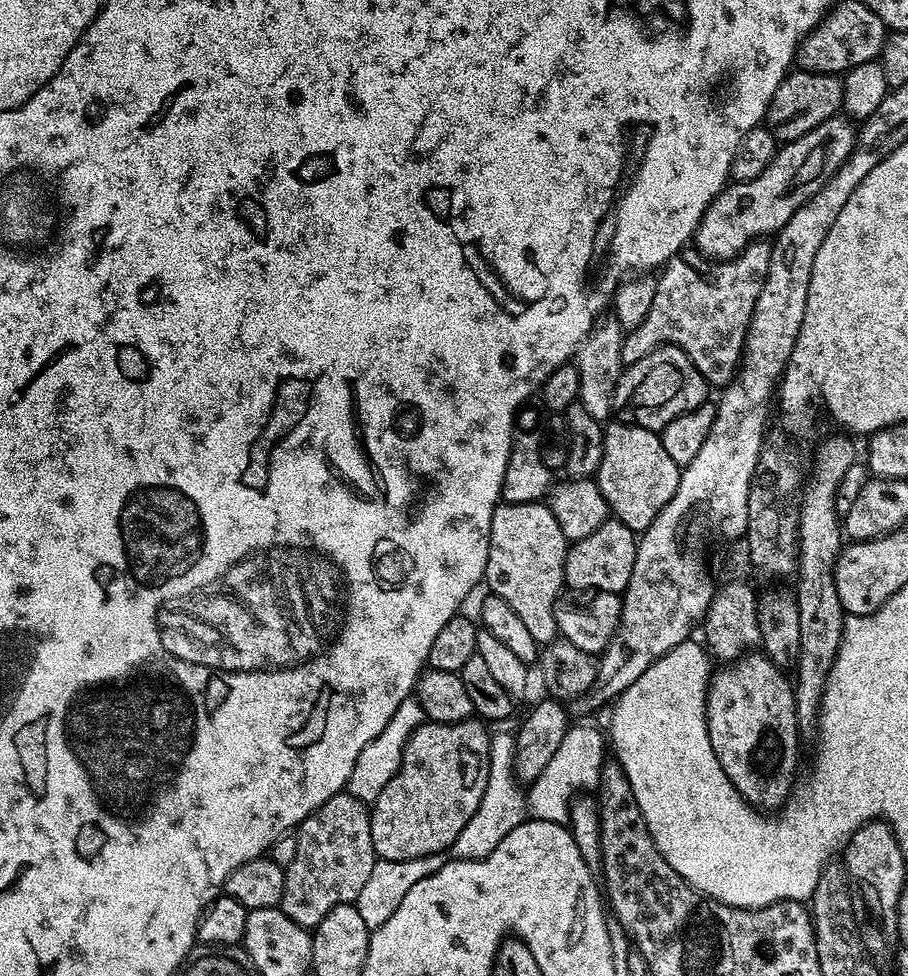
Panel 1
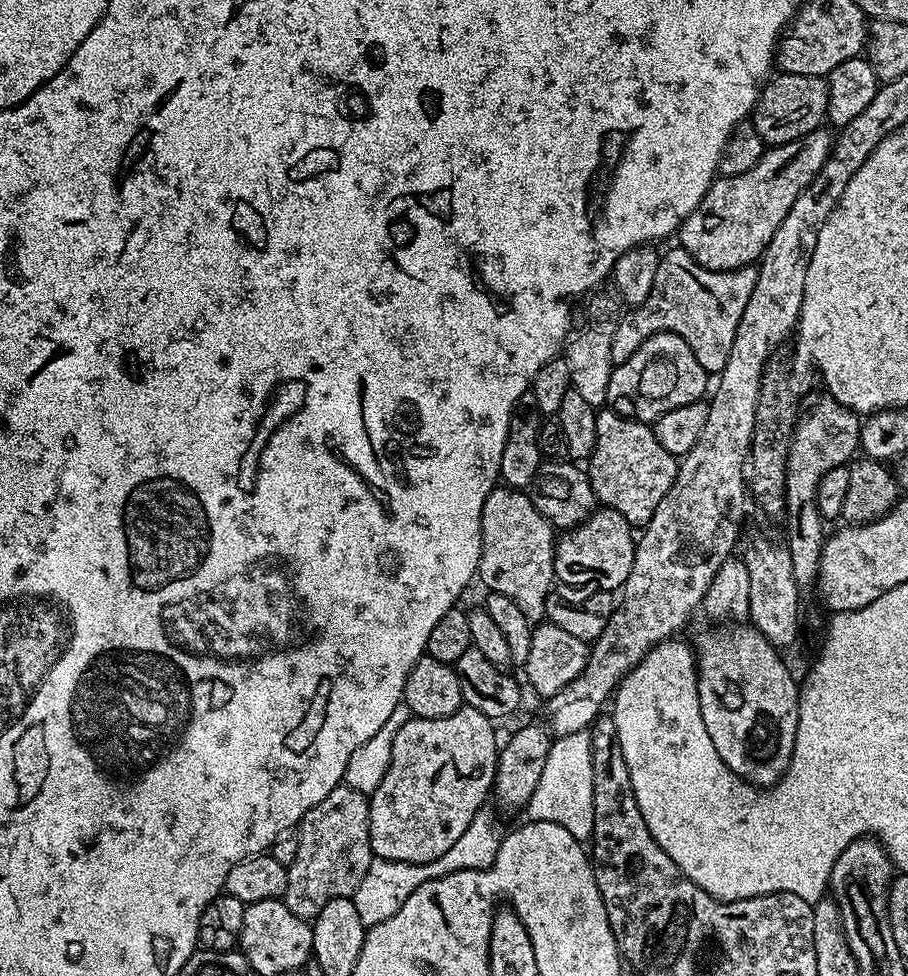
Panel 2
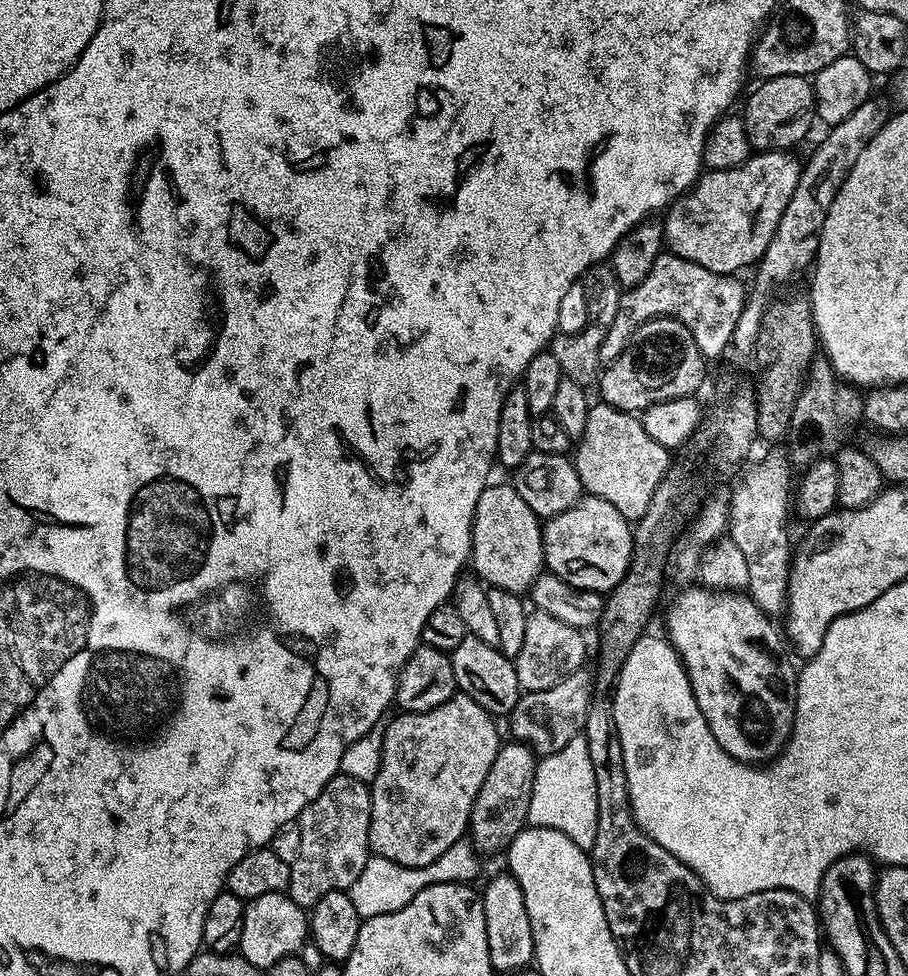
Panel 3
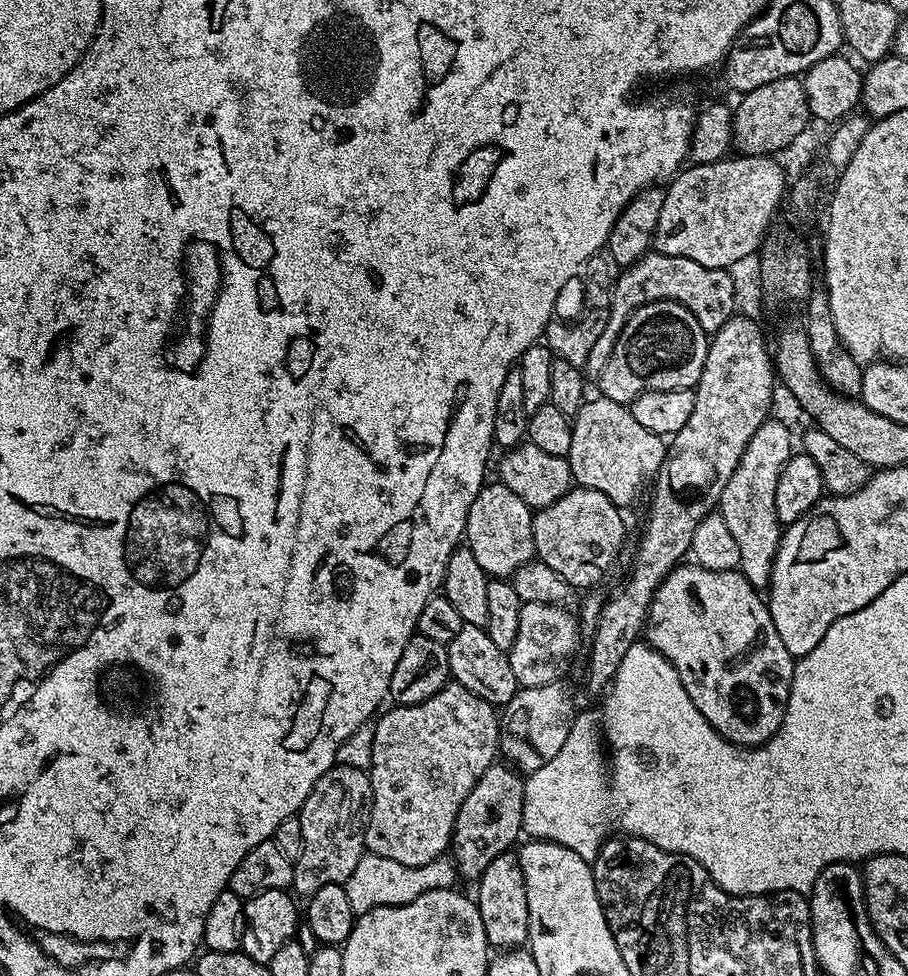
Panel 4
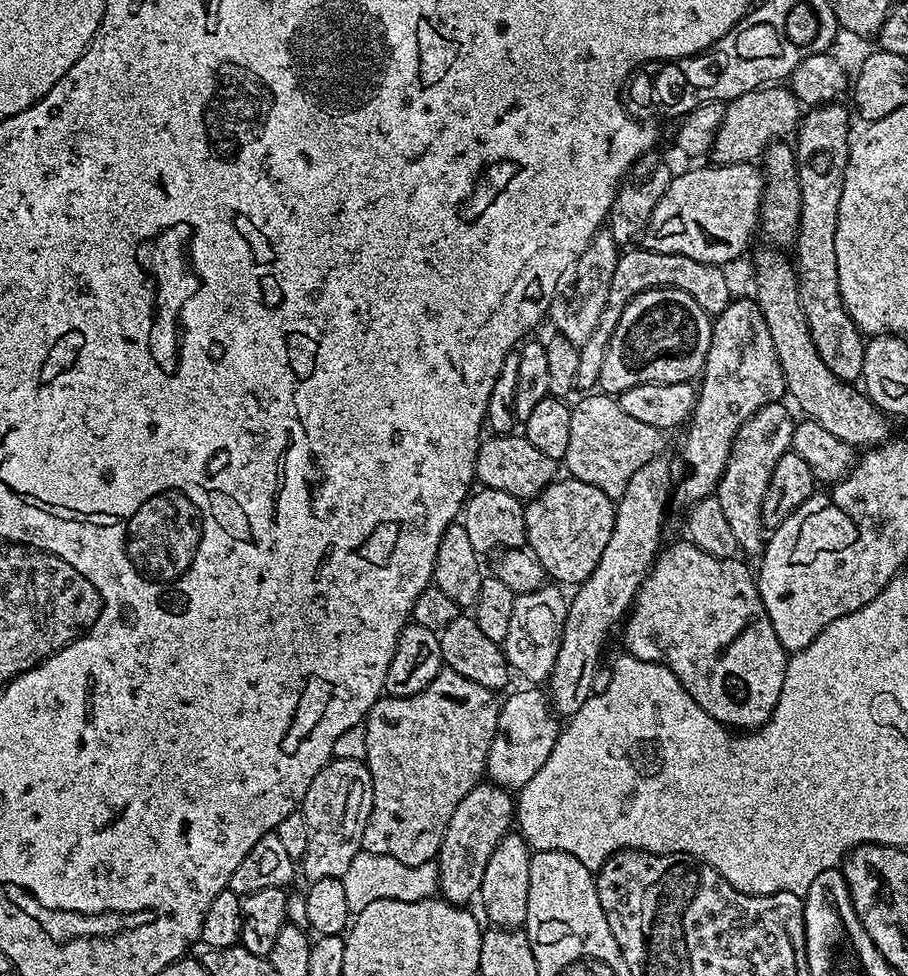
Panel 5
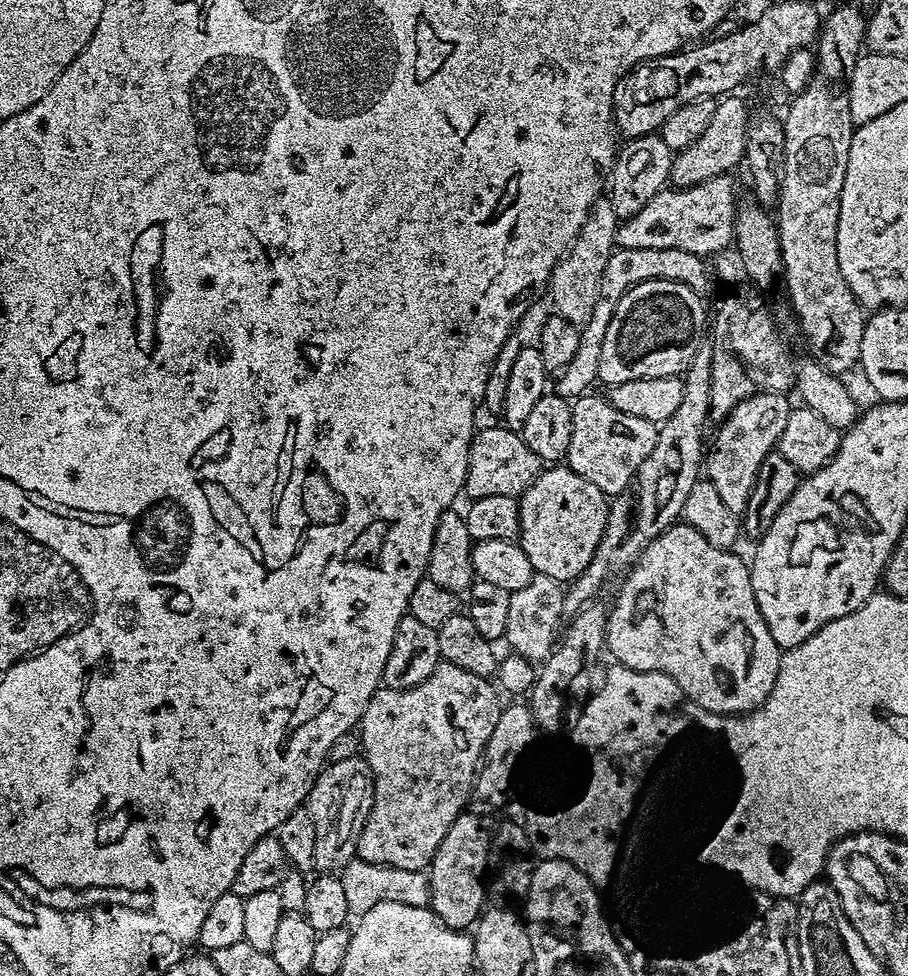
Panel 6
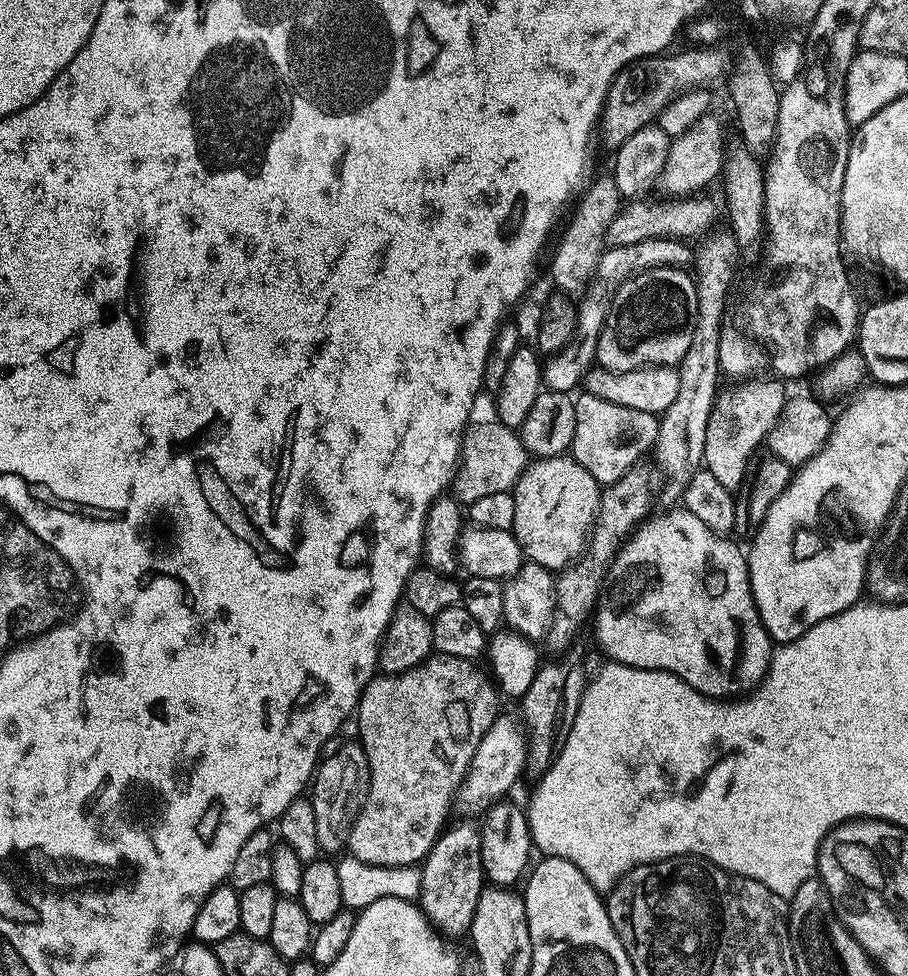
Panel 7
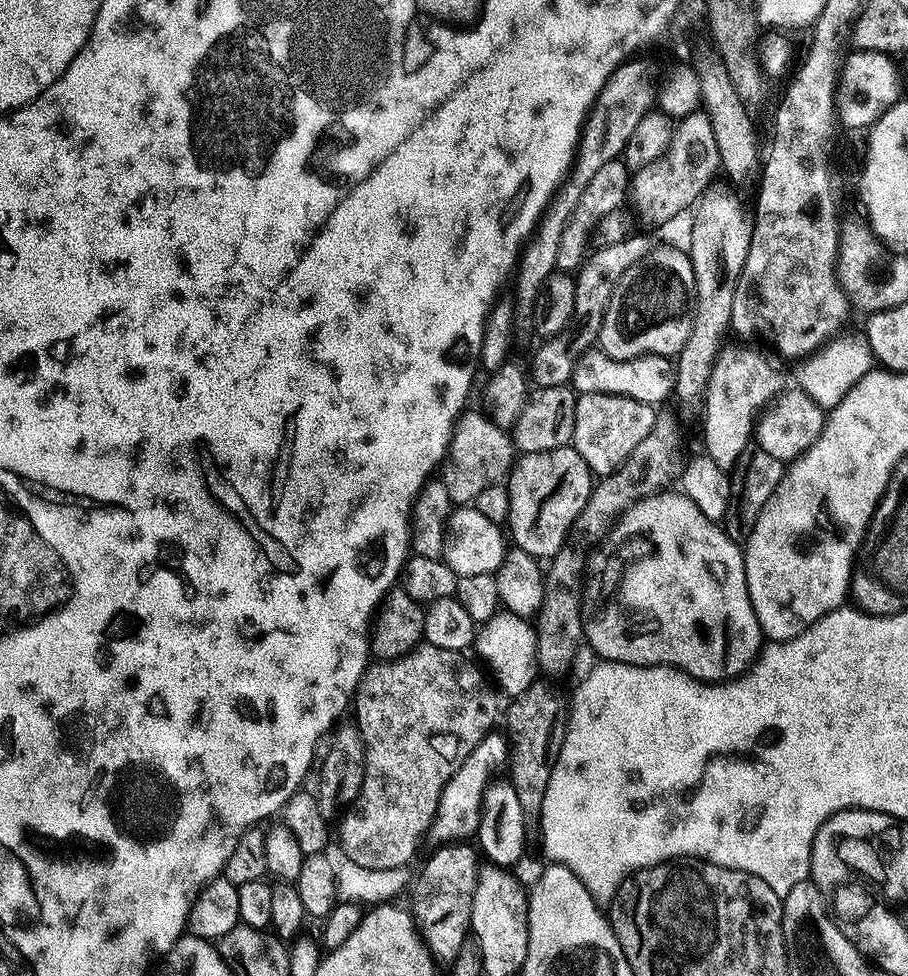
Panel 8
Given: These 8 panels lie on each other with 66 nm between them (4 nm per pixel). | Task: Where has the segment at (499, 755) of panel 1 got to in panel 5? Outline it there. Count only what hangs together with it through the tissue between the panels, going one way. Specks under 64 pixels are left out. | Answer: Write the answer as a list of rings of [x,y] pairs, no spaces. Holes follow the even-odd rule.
[[[362,850],[354,856],[341,880],[345,887],[349,913],[355,914],[379,900],[418,902],[435,897],[440,886],[440,865],[436,862],[429,862],[418,866],[406,866],[406,862],[398,862],[398,858],[370,854]]]

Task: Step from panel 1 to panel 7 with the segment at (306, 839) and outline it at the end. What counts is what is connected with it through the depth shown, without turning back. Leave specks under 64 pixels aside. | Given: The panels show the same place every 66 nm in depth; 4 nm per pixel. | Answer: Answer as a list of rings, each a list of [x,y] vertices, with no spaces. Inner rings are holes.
[[[359,742],[344,744],[341,748],[330,752],[319,761],[314,779],[310,784],[310,799],[314,806],[314,818],[318,821],[318,840],[321,853],[324,854],[345,851],[352,823],[356,821],[356,816],[366,802],[366,794],[370,786],[370,770],[363,744]]]

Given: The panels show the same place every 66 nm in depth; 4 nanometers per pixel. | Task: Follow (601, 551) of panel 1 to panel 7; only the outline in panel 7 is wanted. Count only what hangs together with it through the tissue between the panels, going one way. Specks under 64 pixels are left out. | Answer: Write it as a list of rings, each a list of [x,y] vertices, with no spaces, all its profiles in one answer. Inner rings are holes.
[[[571,454],[533,459],[516,479],[516,487],[511,489],[514,498],[514,522],[510,531],[519,542],[521,553],[531,563],[541,564],[546,569],[567,569],[585,551],[593,519],[598,511],[601,491],[601,485],[596,483],[593,476]]]

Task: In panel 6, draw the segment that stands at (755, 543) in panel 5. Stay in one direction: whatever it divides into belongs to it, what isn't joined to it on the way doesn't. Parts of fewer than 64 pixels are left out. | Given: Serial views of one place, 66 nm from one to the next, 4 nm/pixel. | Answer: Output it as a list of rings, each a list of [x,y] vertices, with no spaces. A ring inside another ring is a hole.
[[[756,392],[737,402],[732,412],[719,421],[716,449],[713,452],[711,449],[706,456],[706,476],[717,487],[722,502],[726,502],[732,512],[743,513],[758,470],[762,466],[762,458],[766,458],[766,454],[773,452],[779,445],[786,418],[793,409],[787,398],[783,392]]]

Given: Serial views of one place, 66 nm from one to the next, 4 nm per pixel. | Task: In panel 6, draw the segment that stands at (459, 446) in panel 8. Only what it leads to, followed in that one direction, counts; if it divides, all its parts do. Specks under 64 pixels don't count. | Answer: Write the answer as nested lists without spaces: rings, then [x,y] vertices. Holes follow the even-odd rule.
[[[503,426],[482,428],[473,435],[472,445],[468,451],[468,469],[464,479],[463,495],[468,496],[469,501],[490,498],[490,494],[506,494],[519,498],[542,471],[542,462],[538,454],[534,454],[534,450],[526,446],[519,432],[512,432]]]

